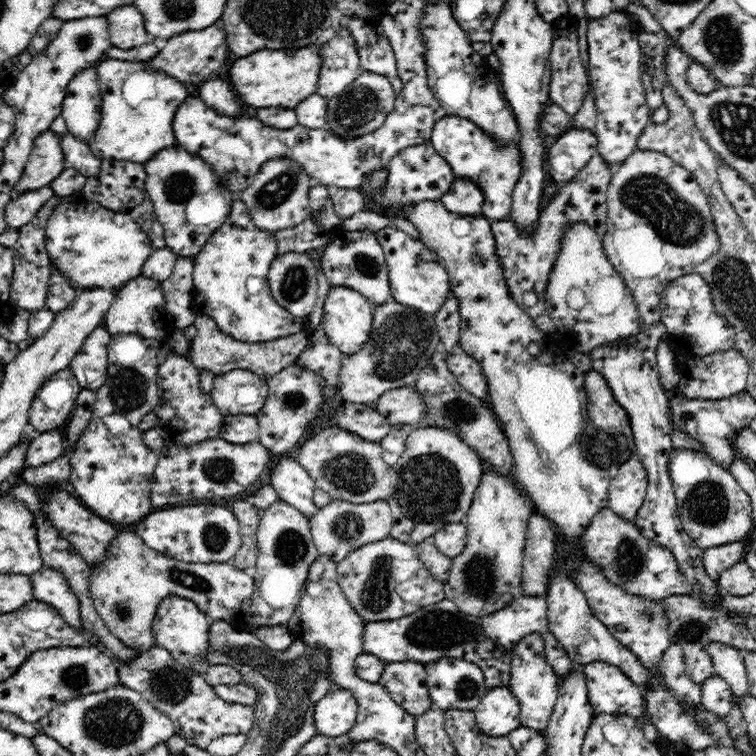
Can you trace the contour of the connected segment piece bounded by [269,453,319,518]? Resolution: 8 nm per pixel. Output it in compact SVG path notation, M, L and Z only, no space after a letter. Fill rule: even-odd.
M294 453L281 458L269 475L270 484L276 489L282 501L294 506L309 518L318 512L319 508L313 501L315 482L296 460Z

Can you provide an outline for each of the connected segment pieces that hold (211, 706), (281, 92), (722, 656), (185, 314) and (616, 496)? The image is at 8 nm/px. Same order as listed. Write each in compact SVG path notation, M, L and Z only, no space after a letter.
M158 645L152 646L150 650L140 653L137 659L131 660L129 663L122 661L115 663L116 671L118 671L118 679L120 685L136 690L142 694L145 700L148 700L157 710L166 714L173 722L176 736L184 739L190 746L197 746L201 749L207 749L212 740L216 740L220 736L226 734L244 734L254 726L255 708L252 706L244 706L237 703L228 703L214 693L214 688L207 684L205 675L194 673L192 669L182 666L176 662L172 655Z
M321 44L298 49L262 49L229 63L230 84L244 104L252 108L288 107L295 109L307 96L316 93L322 64Z
M708 642L704 649L714 663L715 674L730 686L734 702L742 701L749 694L749 683L744 666L743 652L720 642Z
M178 257L172 275L161 282L164 302L176 325L193 325L193 258Z
M634 454L613 471L608 489L608 507L620 517L633 522L643 505L647 486L644 465Z

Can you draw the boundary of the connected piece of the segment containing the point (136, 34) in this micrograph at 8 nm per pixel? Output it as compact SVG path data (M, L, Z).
M124 5L114 8L114 10L105 15L109 24L109 35L112 46L128 50L134 47L142 46L148 38L147 30L142 13L133 5Z

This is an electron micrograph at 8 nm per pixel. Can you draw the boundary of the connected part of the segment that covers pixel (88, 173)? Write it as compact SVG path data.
M66 132L60 135L60 147L64 153L66 166L76 168L78 174L87 178L98 176L101 159L90 150L86 141Z

